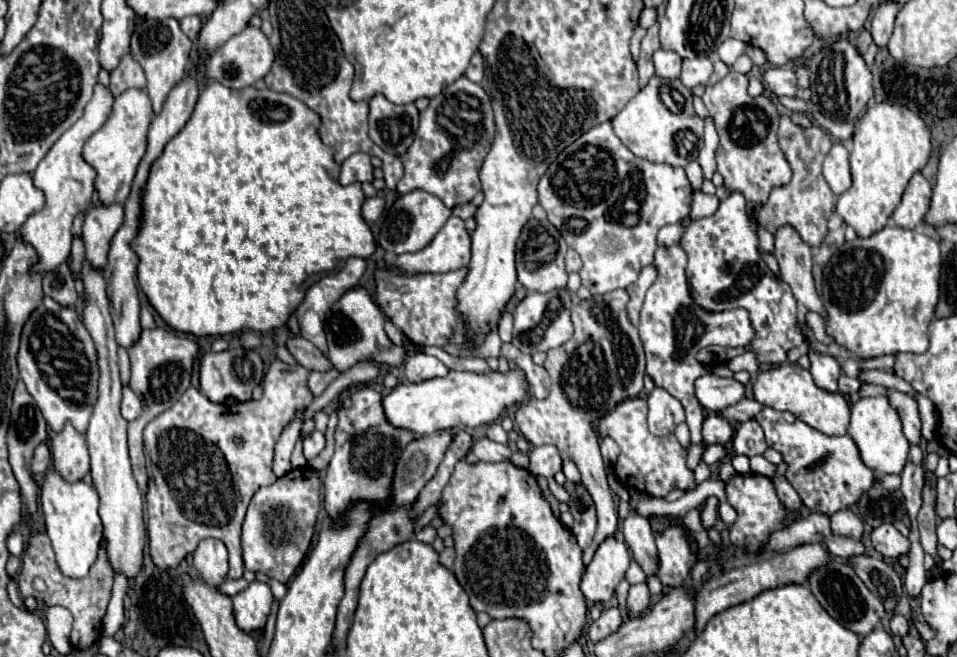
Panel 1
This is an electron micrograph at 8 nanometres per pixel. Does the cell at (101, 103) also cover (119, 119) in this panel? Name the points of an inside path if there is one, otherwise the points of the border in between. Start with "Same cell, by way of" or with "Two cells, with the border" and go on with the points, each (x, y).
Two cells, with the border (91, 166), (83, 159), (83, 147), (91, 138), (91, 135), (94, 135), (105, 124), (105, 121), (109, 119), (114, 98)

